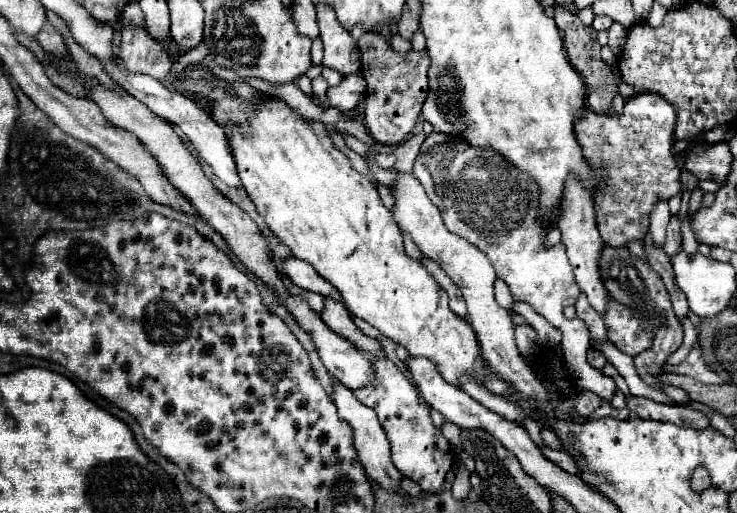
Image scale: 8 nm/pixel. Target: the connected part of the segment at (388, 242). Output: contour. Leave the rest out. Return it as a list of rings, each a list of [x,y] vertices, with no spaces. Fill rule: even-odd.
[[[181,76],[177,92],[189,100],[201,98],[209,102],[211,118],[227,134],[243,188],[257,206],[257,212],[265,218],[269,230],[287,244],[299,260],[311,264],[327,282],[341,290],[351,314],[363,318],[393,342],[403,344],[411,356],[425,356],[431,360],[449,384],[457,386],[457,378],[461,374],[471,374],[475,378],[485,374],[487,366],[481,358],[481,350],[477,348],[473,328],[463,318],[451,314],[445,290],[427,272],[427,268],[405,254],[401,230],[383,206],[375,182],[359,174],[351,166],[351,160],[333,146],[329,126],[297,114],[297,110],[279,98],[269,98],[259,106],[243,104],[243,100],[231,94],[229,88],[217,88],[203,80],[191,82]]]

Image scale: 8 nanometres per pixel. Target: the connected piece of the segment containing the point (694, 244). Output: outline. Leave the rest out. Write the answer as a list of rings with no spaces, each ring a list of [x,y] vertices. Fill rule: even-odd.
[[[681,212],[681,236],[683,236],[683,250],[687,252],[687,254],[693,254],[693,252],[697,252],[697,248],[699,248],[699,242],[697,242],[697,238],[693,236],[693,230],[691,230],[691,226],[689,226],[689,218],[687,218],[687,214],[683,214]]]

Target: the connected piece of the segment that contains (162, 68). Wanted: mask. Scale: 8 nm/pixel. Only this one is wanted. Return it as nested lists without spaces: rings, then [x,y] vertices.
[[[123,26],[121,30],[121,54],[119,62],[131,72],[131,74],[149,74],[155,80],[161,80],[169,68],[171,58],[163,50],[161,44],[157,44],[149,34],[145,34],[145,28],[137,26]]]

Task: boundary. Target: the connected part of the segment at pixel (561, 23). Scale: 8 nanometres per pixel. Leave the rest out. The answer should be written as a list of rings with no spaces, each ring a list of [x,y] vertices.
[[[555,6],[555,14],[553,14],[553,20],[563,36],[563,44],[565,44],[565,50],[567,50],[567,58],[571,62],[571,66],[581,74],[583,82],[585,82],[585,100],[587,100],[587,106],[599,114],[603,112],[609,112],[611,110],[611,102],[613,102],[613,94],[617,92],[617,76],[613,74],[615,68],[607,66],[599,52],[601,52],[601,46],[597,42],[597,32],[591,28],[591,26],[585,26],[577,14],[569,12],[567,8],[561,8],[561,6]]]

